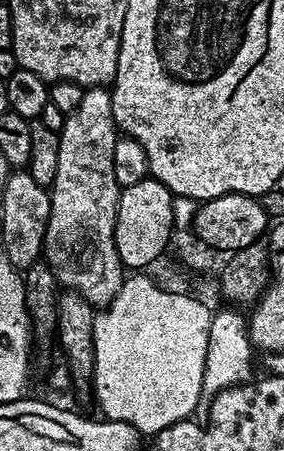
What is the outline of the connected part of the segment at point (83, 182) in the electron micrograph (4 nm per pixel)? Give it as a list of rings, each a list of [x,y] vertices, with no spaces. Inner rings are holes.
[[[98,87],[96,89],[87,89],[83,95],[83,99],[79,102],[79,107],[65,118],[65,125],[61,128],[59,134],[59,167],[55,170],[55,183],[51,186],[51,215],[53,224],[49,230],[49,256],[52,257],[53,265],[57,267],[57,272],[61,274],[61,278],[74,285],[75,292],[83,295],[88,299],[94,307],[104,307],[110,305],[113,296],[119,291],[121,284],[125,281],[127,270],[121,264],[119,259],[119,251],[115,247],[115,219],[117,218],[117,204],[121,198],[122,186],[118,185],[115,179],[115,143],[119,136],[119,130],[115,119],[113,118],[113,95],[108,88]]]

